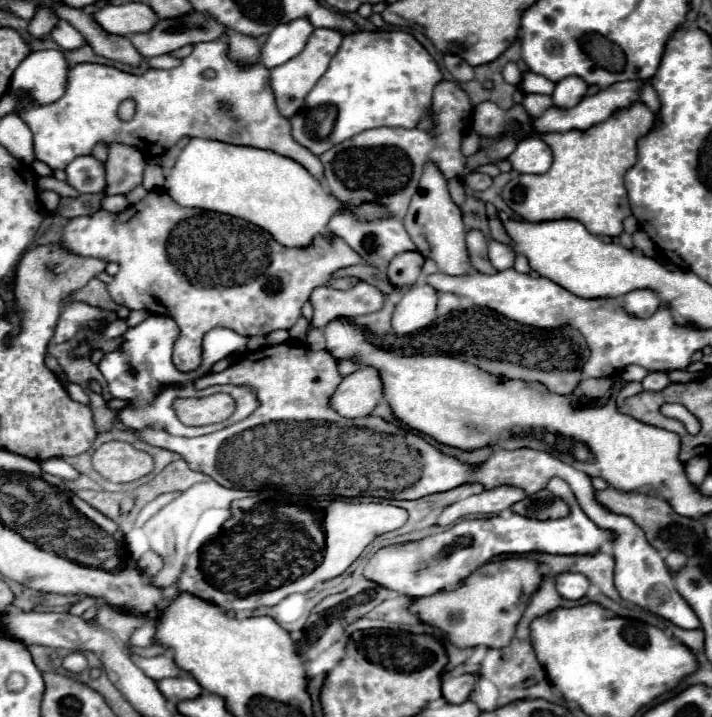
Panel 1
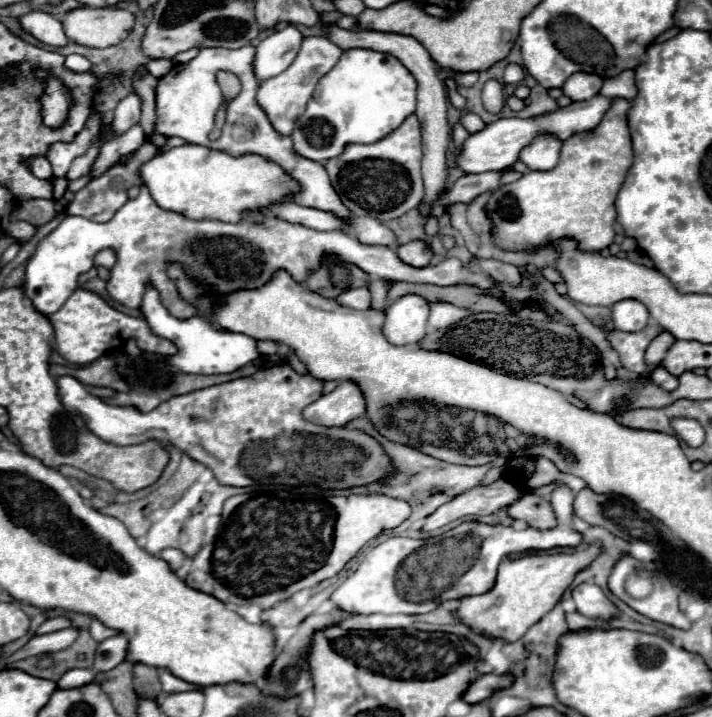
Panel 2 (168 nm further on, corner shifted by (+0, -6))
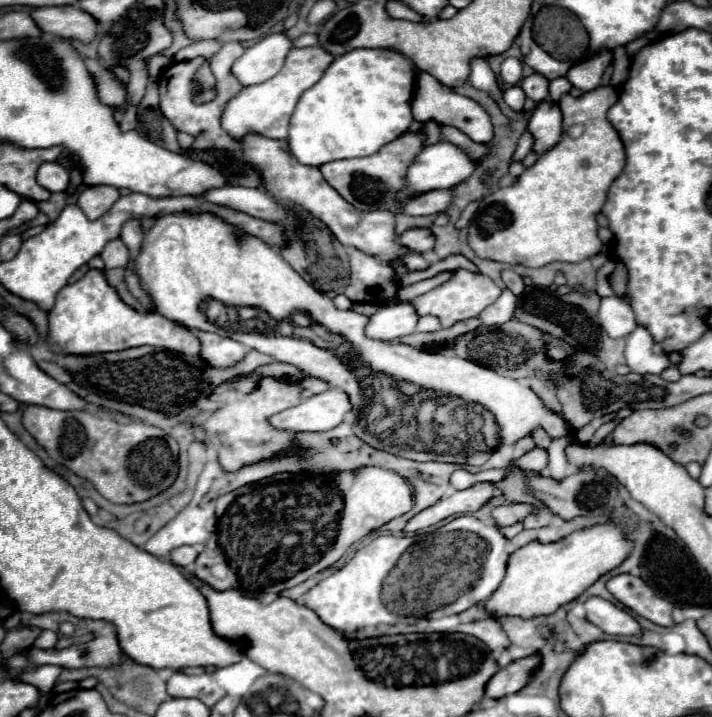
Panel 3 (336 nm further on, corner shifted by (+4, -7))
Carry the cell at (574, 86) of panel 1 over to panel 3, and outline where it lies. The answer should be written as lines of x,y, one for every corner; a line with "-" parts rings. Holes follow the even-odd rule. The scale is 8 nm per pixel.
602,50
600,54
594,54
592,58
572,66
572,70
568,70
566,78
570,80
572,86
584,90
584,92
590,92
594,88
598,88
602,84
602,78
600,78
600,72
604,74
606,66
612,62
612,52
610,50

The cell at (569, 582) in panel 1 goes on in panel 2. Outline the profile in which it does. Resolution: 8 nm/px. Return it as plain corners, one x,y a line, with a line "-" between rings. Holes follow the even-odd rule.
584,583
572,589
572,601
576,603
576,609
586,617
602,617
610,619
618,615
618,609
608,601
608,597
602,593
598,585

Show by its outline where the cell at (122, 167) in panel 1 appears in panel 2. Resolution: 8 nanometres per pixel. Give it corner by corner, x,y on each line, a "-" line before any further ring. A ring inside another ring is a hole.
132,93
126,99
122,99
114,111
114,121
112,121
114,137
126,133
132,125
138,123
140,123
140,99
136,93

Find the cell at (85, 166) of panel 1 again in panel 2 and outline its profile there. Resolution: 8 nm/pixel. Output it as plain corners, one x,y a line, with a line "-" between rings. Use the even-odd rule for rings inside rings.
134,125
130,127
124,135
120,137
112,137
110,141
106,141
102,147
100,147
100,153
98,157
94,159
88,175
92,179
96,177
102,177
114,163
118,163
122,157
134,153
140,149
140,145
144,143
144,131
140,129
140,125

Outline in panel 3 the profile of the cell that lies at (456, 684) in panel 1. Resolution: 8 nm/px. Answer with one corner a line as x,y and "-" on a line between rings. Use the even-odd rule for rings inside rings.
532,654
508,664
506,668
500,668
486,684
486,696
502,698
516,694
528,684
528,678
532,678
532,670
536,670
536,666
540,666
540,656

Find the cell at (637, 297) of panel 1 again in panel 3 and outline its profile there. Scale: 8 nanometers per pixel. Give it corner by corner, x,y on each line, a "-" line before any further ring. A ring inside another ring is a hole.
618,296
602,298
598,322
610,338
624,338
638,326
630,304
626,300
620,300

